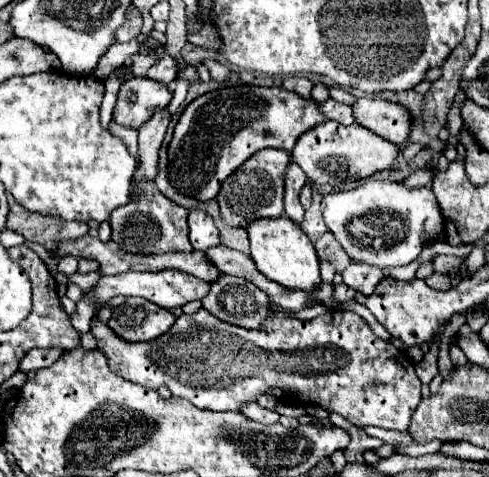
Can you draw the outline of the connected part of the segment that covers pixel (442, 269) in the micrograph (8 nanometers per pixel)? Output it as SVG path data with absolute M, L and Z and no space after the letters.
M438 255L432 258L435 272L442 274L448 274L452 270L452 268L455 267L460 268L463 262L463 258L450 255Z

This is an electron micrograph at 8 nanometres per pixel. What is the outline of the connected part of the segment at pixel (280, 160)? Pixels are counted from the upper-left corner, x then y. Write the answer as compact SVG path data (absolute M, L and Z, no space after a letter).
M264 148L256 152L256 156L248 158L240 170L236 170L228 180L222 184L218 194L220 212L226 224L244 228L248 222L258 218L274 218L284 214L284 176L290 164L288 152L276 152L276 148Z

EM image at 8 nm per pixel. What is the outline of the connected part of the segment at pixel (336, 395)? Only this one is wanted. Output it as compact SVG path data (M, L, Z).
M200 308L196 314L182 314L166 334L142 344L128 344L120 340L108 328L108 324L92 320L90 326L92 334L98 340L98 348L108 358L108 366L112 368L112 372L146 388L168 386L172 396L180 396L204 410L240 412L240 404L256 402L262 394L276 396L276 392L282 392L282 402L298 402L298 406L316 404L326 412L336 412L344 416L354 426L408 430L412 412L422 400L422 382L414 372L412 360L390 342L378 338L370 330L368 322L352 312L326 312L314 320L288 318L280 312L264 320L262 330L246 330L226 324L208 314L208 310Z

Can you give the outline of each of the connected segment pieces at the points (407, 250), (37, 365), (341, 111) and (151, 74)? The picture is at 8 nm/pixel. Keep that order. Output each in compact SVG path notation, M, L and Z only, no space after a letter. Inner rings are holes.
M368 182L348 192L332 192L322 200L322 214L352 260L378 268L410 264L422 252L424 240L436 238L444 228L432 190L424 186L408 190L400 182Z
M36 348L36 350L30 350L30 352L20 360L18 372L28 374L28 372L34 372L34 370L46 368L48 364L56 362L60 354L62 354L62 350L54 350L54 348L50 348L50 350L48 350L48 348Z
M332 98L320 102L318 106L320 106L320 112L324 112L328 120L336 120L336 122L346 124L346 126L356 122L356 118L354 118L354 114L352 114L352 108L346 106L346 104L340 104L340 102L332 100Z
M162 56L162 58L148 70L148 78L156 80L156 82L160 82L160 84L166 84L166 86L168 86L170 82L174 82L176 74L178 74L178 66L176 66L176 62L174 62L170 56Z

